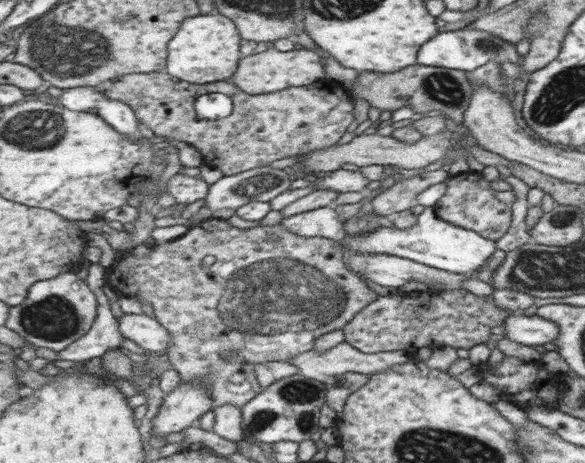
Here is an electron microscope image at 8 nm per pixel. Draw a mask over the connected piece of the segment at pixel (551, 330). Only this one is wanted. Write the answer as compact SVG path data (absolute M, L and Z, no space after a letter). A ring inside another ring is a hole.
M521 312L512 313L499 326L504 328L503 337L522 345L537 348L540 348L544 343L554 341L554 337L559 335L559 327L553 321L538 317L536 314L526 316Z

